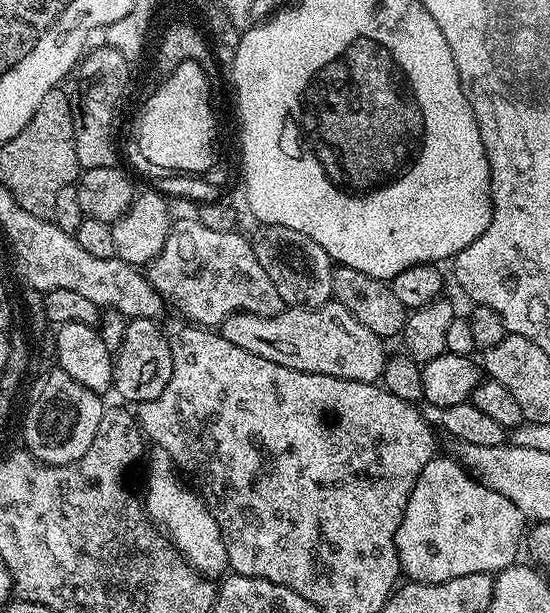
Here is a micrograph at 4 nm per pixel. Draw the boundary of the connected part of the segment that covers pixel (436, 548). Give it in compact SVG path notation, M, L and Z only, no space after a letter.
M437 455L433 457L430 463L426 463L426 467L422 467L422 475L418 475L418 479L414 483L412 493L406 503L406 511L402 515L402 523L396 532L396 550L398 551L398 559L400 560L403 576L409 582L433 585L434 583L446 583L450 579L458 579L466 575L478 575L479 573L495 575L501 573L503 569L508 569L511 565L517 564L519 557L516 556L522 553L522 542L525 537L526 518L522 515L522 511L518 511L518 507L514 507L514 503L510 499L506 499L506 495L498 495L498 491L494 491L490 487L486 487L482 482L477 481L455 456L443 457L443 455Z

